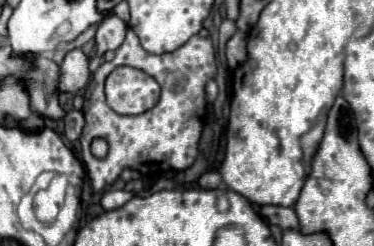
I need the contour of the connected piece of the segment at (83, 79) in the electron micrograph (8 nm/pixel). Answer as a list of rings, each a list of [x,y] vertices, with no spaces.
[[[73,49],[65,55],[59,65],[59,83],[57,93],[79,93],[91,79],[87,57],[81,49]]]

